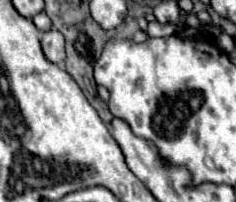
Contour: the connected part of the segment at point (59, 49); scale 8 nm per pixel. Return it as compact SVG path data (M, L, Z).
M49 29L41 35L41 47L49 61L61 65L65 59L65 41L57 29Z

